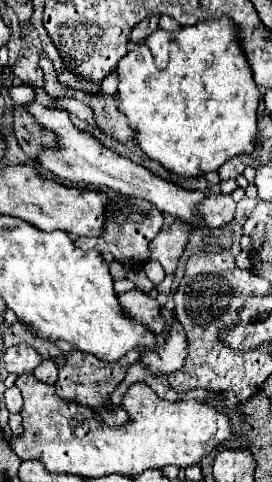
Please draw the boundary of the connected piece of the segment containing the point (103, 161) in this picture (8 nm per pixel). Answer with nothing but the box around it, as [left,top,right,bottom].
[25,103,205,223]

